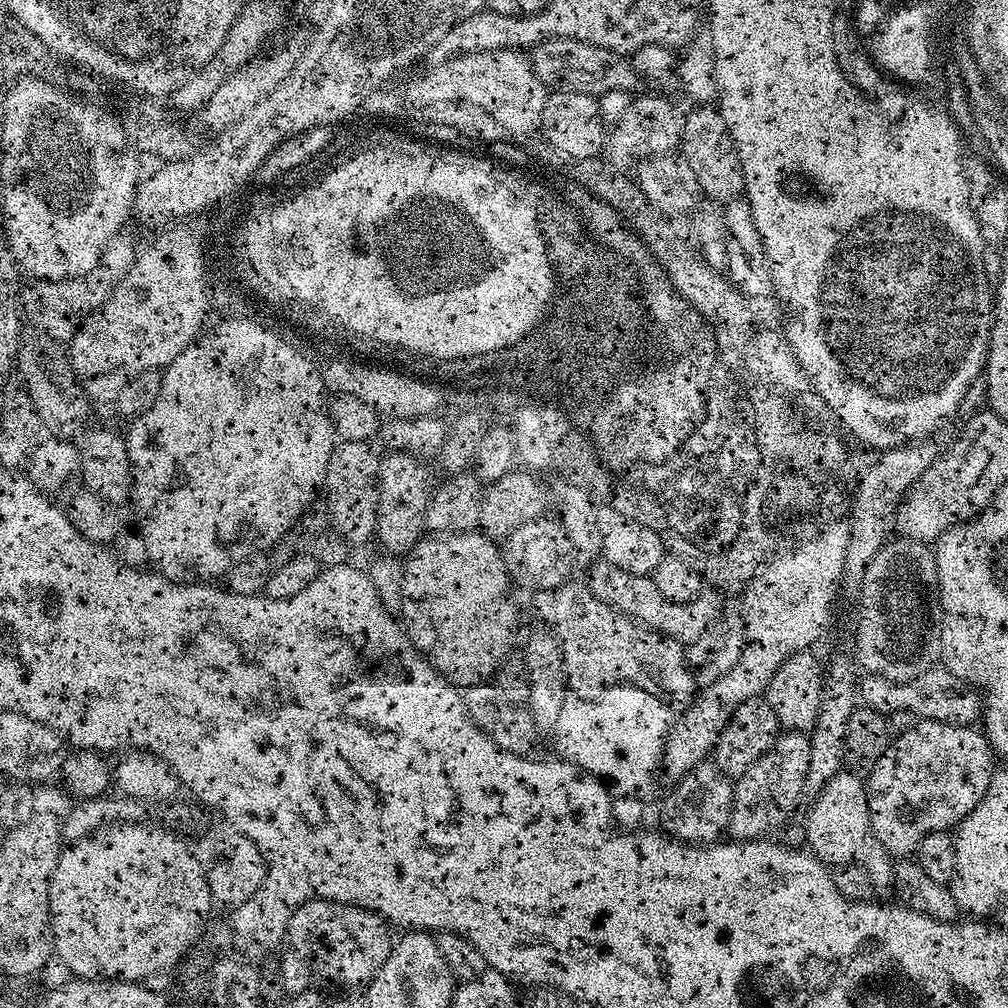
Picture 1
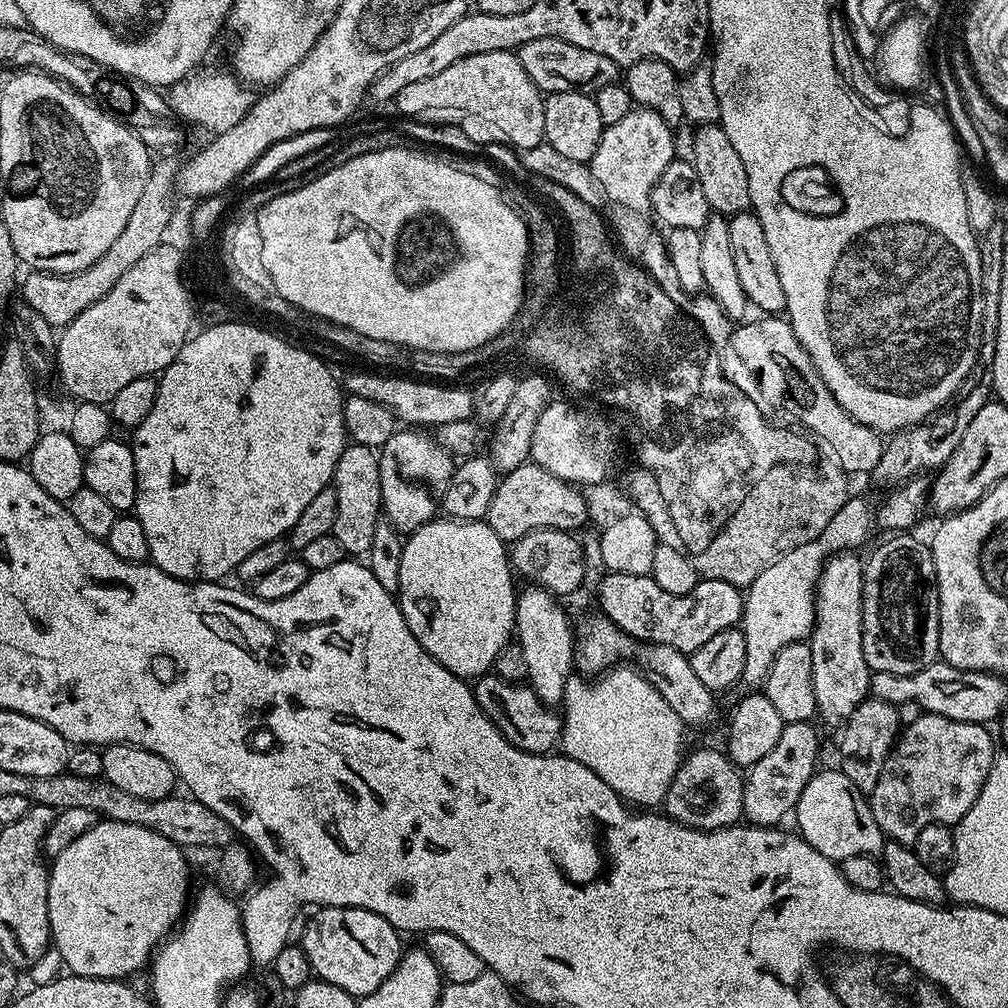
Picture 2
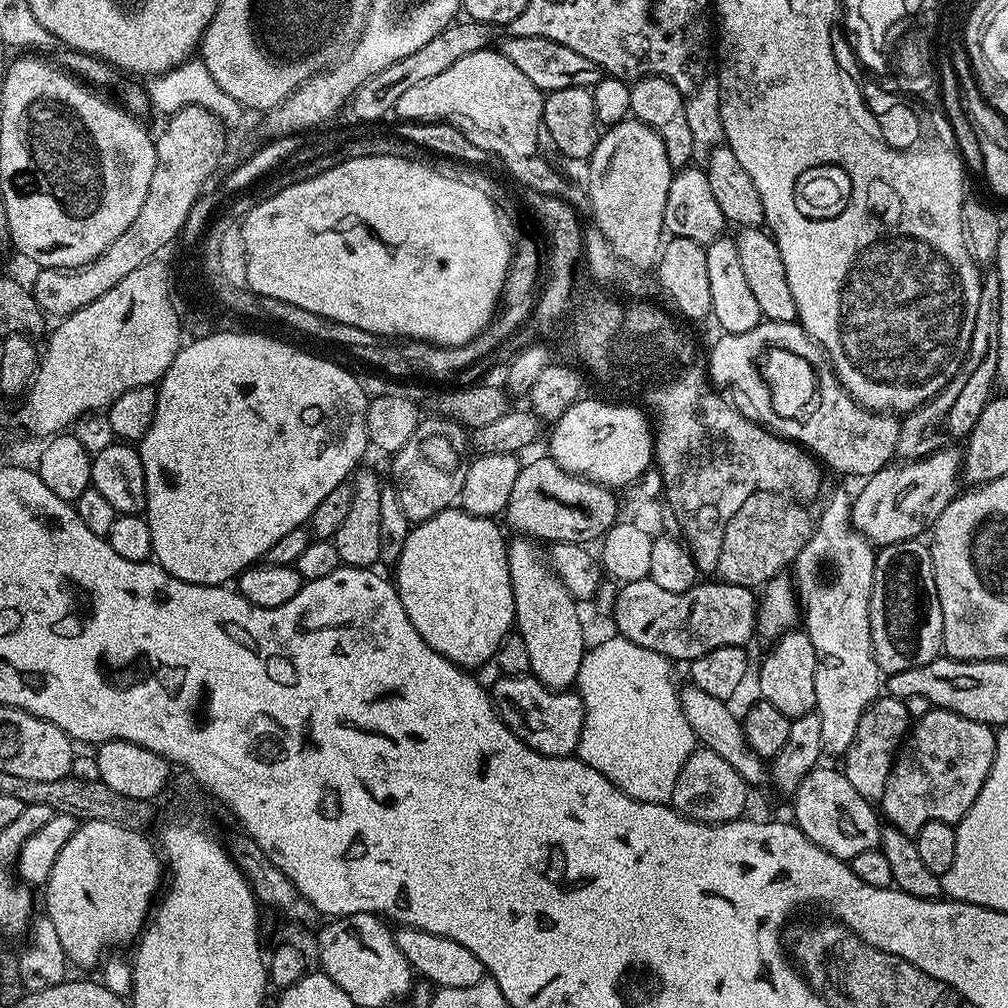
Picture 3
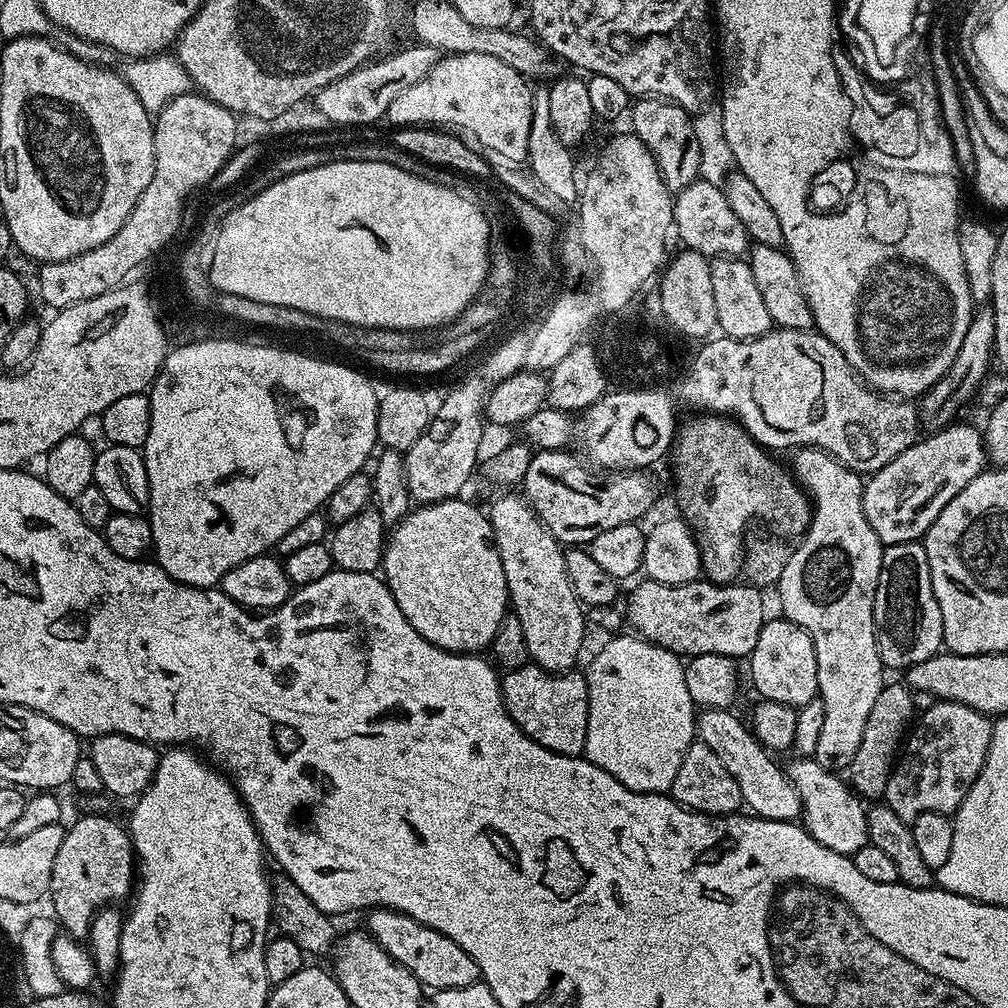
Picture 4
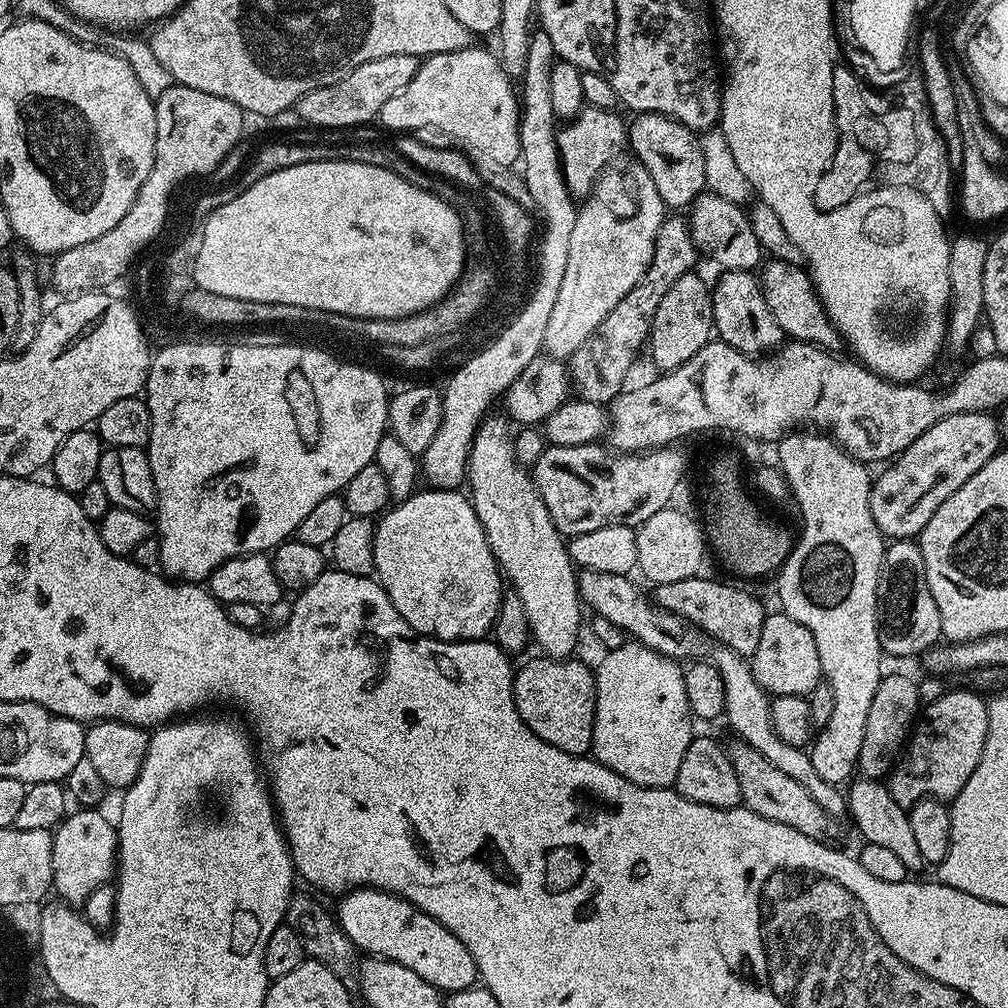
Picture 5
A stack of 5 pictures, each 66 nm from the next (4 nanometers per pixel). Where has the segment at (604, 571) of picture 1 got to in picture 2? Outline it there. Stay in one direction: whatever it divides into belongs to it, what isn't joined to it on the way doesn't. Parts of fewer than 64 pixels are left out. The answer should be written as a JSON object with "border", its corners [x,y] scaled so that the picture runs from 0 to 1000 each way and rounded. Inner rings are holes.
{"border":[[[600,566],[593,582],[593,588],[595,588],[594,606],[609,621],[613,621],[630,635],[641,639],[665,641],[680,649],[691,647],[693,643],[700,641],[700,637],[704,637],[704,633],[708,633],[708,629],[716,629],[721,623],[731,622],[738,613],[739,588],[724,577],[715,575],[695,574],[685,589],[674,591],[657,585],[657,581],[653,581],[653,577],[649,577],[646,570],[629,571]]]}

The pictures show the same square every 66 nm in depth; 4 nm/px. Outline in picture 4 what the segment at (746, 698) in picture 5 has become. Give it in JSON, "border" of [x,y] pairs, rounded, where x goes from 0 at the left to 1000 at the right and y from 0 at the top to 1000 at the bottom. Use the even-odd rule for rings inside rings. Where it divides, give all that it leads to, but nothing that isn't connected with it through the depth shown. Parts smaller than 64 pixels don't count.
{"border":[[[790,752],[787,755],[786,759],[781,759],[780,765],[794,789],[797,820],[809,833],[815,835],[815,839],[845,850],[855,843],[855,839],[862,837],[858,795],[830,767],[819,764],[809,753]]]}

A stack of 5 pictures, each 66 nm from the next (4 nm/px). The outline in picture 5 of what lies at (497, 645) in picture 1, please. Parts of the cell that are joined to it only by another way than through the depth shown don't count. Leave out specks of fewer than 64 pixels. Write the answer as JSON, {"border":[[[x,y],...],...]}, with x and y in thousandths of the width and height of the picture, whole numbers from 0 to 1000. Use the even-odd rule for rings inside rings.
{"border":[[[452,486],[425,487],[429,488],[410,488],[376,513],[371,534],[372,574],[383,585],[387,597],[391,597],[395,609],[418,631],[432,631],[434,635],[475,635],[483,632],[492,618],[498,568],[476,515],[468,505],[467,495],[463,491],[455,492]]]}

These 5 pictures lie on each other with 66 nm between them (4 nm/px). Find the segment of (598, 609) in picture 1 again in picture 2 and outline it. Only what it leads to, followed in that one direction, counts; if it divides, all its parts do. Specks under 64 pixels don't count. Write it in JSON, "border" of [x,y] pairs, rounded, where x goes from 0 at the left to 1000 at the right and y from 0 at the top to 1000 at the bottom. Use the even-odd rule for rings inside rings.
{"border":[[[598,609],[590,610],[584,613],[583,624],[574,628],[571,637],[569,663],[572,668],[587,673],[631,654],[630,658],[641,668],[643,676],[657,688],[657,692],[661,692],[665,704],[669,704],[669,708],[673,708],[673,712],[680,719],[694,718],[709,704],[711,691],[700,681],[696,681],[696,677],[692,677],[692,669],[688,669],[687,656],[680,648],[665,641],[630,635],[625,629],[605,618]]]}

